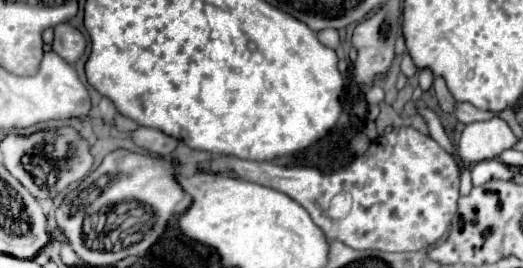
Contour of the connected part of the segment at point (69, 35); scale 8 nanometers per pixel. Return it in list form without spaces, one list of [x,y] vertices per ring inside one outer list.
[[[58,23],[54,27],[54,43],[52,49],[68,63],[74,63],[86,49],[86,39],[84,35],[74,29],[68,23]]]

